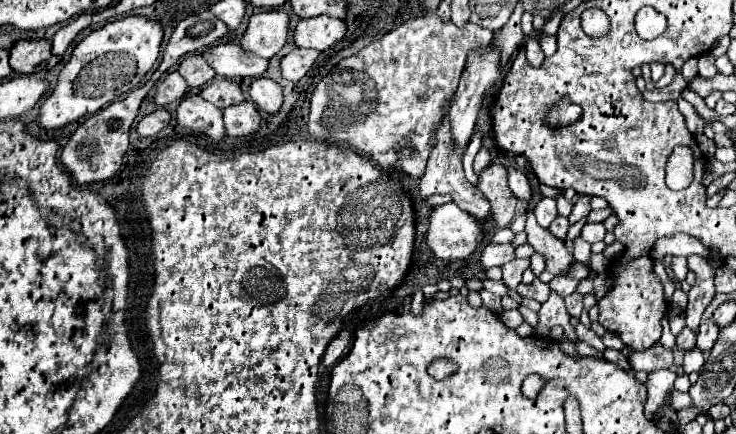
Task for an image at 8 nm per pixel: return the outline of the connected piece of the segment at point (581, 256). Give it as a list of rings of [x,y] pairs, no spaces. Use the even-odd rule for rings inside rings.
[[[576,239],[574,243],[574,259],[590,267],[590,243]]]

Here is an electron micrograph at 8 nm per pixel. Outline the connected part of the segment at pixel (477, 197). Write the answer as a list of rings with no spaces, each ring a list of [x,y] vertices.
[[[444,119],[444,123],[438,127],[436,131],[436,145],[432,149],[432,155],[428,159],[428,165],[426,165],[426,173],[424,177],[420,179],[418,183],[418,195],[420,197],[428,197],[428,195],[434,195],[434,193],[440,193],[440,195],[450,195],[452,201],[464,209],[466,213],[474,215],[476,219],[484,219],[488,213],[490,213],[490,205],[488,201],[484,199],[484,195],[480,193],[480,189],[476,189],[466,177],[464,177],[464,169],[462,169],[462,153],[464,149],[452,149],[452,135],[450,135],[450,123],[448,119]]]

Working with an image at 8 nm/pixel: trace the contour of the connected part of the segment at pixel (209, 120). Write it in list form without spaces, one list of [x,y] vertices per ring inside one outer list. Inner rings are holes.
[[[190,95],[178,103],[176,123],[194,131],[202,131],[212,139],[222,139],[226,135],[222,111],[204,101],[200,95]]]

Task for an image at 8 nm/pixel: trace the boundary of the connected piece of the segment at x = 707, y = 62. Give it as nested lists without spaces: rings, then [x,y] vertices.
[[[702,53],[698,57],[698,73],[702,77],[714,77],[716,75],[716,67],[712,63],[712,55],[710,53]]]

